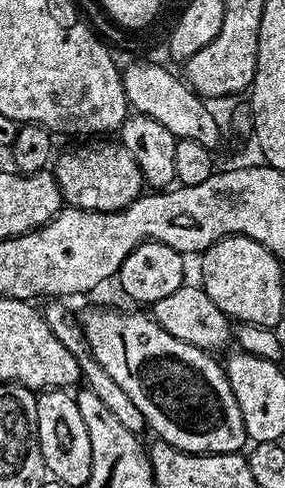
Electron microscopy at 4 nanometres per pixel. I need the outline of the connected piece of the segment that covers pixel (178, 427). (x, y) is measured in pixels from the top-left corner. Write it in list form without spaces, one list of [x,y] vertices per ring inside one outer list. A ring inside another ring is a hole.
[[[93,307],[90,311],[80,312],[79,318],[81,332],[85,334],[95,361],[99,361],[99,365],[107,369],[107,374],[119,384],[119,389],[131,397],[139,413],[143,413],[146,428],[150,432],[153,430],[160,442],[170,443],[181,451],[190,451],[192,455],[232,455],[242,450],[241,446],[247,443],[243,413],[239,413],[224,366],[216,363],[210,352],[187,345],[187,341],[179,341],[179,337],[171,337],[171,333],[148,314],[140,315],[137,311]]]

